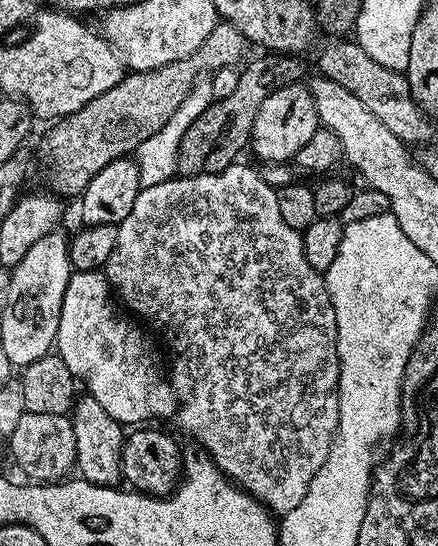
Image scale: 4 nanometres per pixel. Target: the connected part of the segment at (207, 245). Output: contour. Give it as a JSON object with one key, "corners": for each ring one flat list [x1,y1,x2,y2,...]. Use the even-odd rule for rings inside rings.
{"corners":[[242,162,232,163,216,174,178,176,160,182,159,185,142,188,136,194,136,202,132,205,128,218,124,218,124,222,118,225,116,250,112,250,112,258,106,263,104,271,117,299,139,321,145,322,151,329,154,327,162,335,162,340,170,351,171,365,169,364,168,375,170,385,178,396,176,421,178,420,179,426,198,443,195,445,213,460,214,465,230,479,230,483,243,488,271,513,285,514,288,510,296,510,296,506,300,506,304,494,308,494,308,486,316,470,320,470,320,466,324,466,324,458,328,458,328,450,334,441,340,418,340,362,336,314,323,273,308,266,308,258,304,258,302,233,292,230,292,226,288,226,284,218,280,218,277,197,275,185,268,183,261,171,253,172,252,169,245,168]]}

